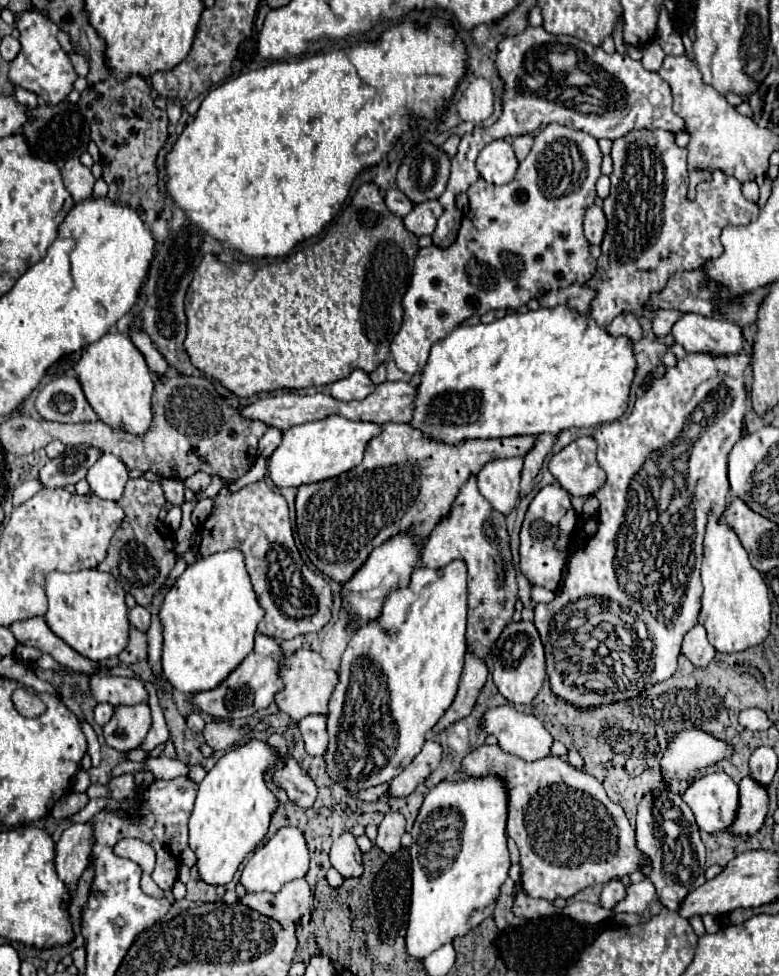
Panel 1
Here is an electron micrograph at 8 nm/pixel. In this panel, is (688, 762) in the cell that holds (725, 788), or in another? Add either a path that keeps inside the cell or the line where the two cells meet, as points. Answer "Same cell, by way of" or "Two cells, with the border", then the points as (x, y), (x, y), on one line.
Two cells, with the border (702, 772), (710, 770)

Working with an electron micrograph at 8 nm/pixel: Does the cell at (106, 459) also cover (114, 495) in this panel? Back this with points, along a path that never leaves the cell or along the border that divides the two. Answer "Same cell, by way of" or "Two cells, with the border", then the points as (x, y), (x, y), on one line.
Same cell, by way of (111, 477)

